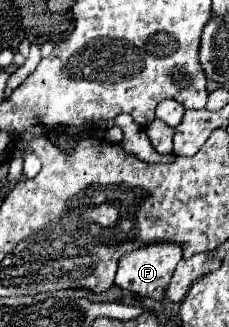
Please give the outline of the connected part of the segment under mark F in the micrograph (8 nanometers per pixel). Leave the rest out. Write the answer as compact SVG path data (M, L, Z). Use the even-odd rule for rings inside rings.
M177 244L145 246L119 260L115 284L133 294L161 300L179 260L181 248Z

